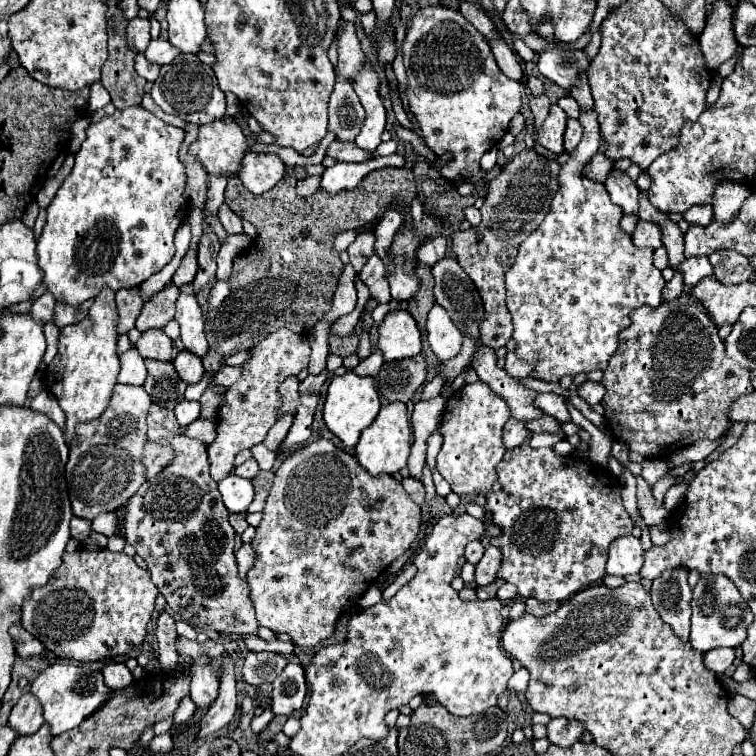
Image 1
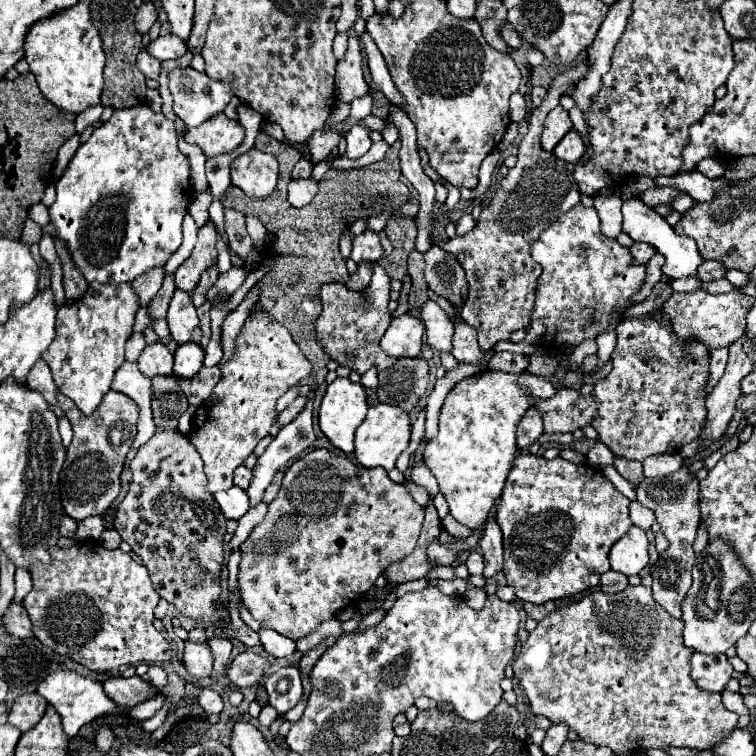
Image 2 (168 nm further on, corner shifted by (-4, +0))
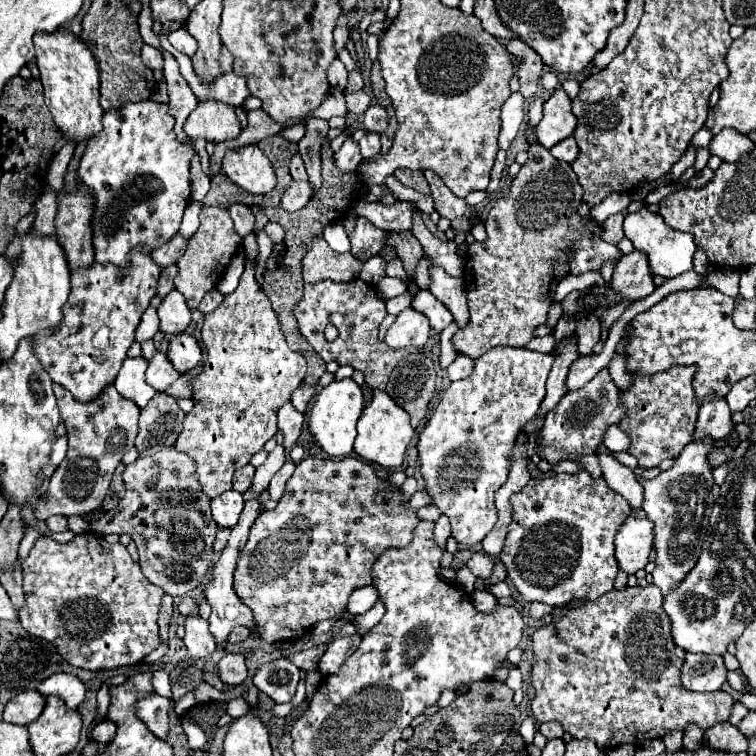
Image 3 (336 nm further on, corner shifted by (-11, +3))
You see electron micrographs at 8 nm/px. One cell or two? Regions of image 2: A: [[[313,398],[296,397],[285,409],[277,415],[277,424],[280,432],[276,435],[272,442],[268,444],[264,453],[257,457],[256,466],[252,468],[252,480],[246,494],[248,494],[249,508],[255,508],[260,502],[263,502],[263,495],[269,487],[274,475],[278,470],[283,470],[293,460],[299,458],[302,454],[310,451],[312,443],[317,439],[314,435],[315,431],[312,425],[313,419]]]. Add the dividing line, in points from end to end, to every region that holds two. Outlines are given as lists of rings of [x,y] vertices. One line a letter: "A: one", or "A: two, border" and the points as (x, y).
A: two, border (308, 398), (302, 410), (280, 428)

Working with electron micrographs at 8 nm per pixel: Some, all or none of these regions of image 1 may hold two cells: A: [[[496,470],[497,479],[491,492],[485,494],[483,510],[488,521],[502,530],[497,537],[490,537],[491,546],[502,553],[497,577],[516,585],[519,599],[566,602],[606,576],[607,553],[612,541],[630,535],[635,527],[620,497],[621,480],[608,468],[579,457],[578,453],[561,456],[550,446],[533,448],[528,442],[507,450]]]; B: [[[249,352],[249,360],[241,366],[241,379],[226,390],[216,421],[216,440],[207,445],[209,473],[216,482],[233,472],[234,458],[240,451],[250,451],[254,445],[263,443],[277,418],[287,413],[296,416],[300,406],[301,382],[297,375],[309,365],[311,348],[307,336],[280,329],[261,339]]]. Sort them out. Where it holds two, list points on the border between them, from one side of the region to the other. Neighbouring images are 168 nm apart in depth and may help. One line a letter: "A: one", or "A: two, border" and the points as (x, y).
A: one
B: two, border (296, 376), (288, 376), (277, 388), (281, 401), (275, 412), (277, 417)

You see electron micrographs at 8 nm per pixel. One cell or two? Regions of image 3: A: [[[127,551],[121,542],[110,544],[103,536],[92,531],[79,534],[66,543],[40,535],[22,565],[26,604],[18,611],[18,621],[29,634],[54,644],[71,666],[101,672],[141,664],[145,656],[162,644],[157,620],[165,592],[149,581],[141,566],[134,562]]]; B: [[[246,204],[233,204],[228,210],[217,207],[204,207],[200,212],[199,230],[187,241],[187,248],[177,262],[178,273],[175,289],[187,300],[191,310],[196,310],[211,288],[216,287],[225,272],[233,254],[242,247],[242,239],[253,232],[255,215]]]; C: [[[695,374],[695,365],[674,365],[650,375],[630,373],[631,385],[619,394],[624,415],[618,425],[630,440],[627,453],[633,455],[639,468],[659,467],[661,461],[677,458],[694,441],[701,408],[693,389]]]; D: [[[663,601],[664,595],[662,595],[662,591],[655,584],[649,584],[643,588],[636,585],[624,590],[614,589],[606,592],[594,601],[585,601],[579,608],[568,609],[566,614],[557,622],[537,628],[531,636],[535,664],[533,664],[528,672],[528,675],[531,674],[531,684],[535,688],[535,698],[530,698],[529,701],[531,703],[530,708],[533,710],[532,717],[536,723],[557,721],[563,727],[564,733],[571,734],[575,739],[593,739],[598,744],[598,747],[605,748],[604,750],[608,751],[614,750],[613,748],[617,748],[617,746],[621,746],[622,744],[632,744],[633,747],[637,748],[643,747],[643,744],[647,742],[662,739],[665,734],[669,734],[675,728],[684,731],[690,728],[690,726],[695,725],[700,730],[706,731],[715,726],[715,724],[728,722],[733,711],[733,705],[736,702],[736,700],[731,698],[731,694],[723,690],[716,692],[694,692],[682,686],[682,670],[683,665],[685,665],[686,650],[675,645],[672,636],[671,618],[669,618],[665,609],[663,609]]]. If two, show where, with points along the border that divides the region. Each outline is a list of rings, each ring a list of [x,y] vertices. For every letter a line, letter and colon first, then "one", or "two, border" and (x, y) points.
A: one
B: two, border (228, 210), (228, 215), (233, 223), (233, 229), (241, 239)
C: one
D: one

